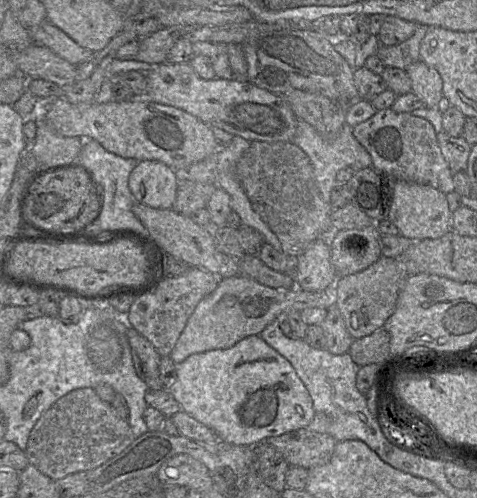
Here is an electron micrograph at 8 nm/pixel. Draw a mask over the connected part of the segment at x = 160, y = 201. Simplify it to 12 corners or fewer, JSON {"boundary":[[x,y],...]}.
{"boundary":[[143,160],[129,175],[135,202],[171,209],[175,170]]}

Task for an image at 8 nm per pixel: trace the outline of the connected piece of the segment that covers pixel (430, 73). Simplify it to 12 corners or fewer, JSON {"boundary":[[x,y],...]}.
{"boundary":[[422,60],[406,69],[412,90],[425,107],[438,107],[443,82]]}

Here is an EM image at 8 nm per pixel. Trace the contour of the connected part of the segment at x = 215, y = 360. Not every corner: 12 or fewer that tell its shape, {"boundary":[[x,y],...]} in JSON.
{"boundary":[[259,335],[175,364],[168,392],[220,441],[304,429],[313,401]]}

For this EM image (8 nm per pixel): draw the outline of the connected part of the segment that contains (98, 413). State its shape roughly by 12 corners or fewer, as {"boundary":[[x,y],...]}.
{"boundary":[[93,388],[61,397],[26,456],[54,481],[96,469],[135,436]]}

